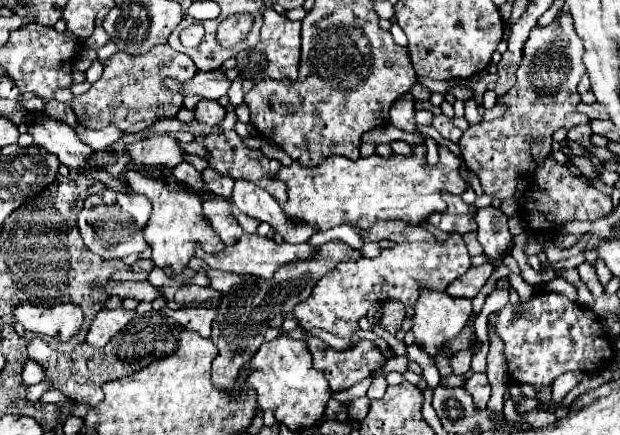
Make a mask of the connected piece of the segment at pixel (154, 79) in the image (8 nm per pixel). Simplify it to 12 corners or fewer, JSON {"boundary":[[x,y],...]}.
{"boundary":[[167,44],[117,52],[71,108],[101,130],[141,132],[183,108],[199,70]]}

